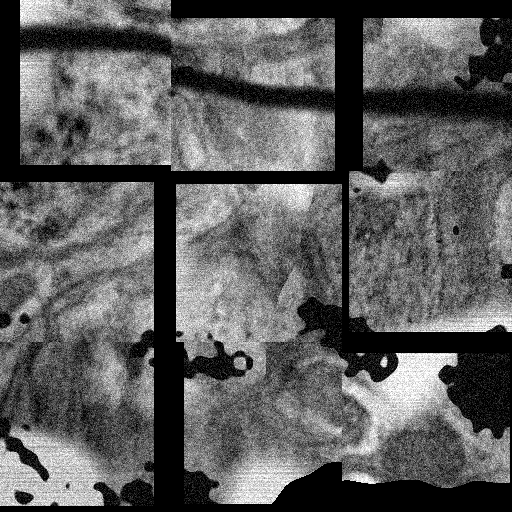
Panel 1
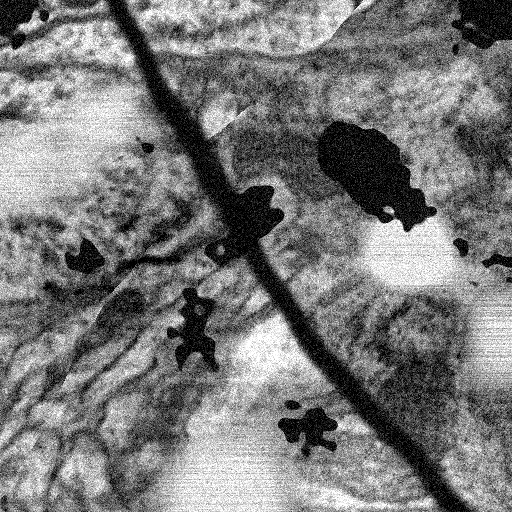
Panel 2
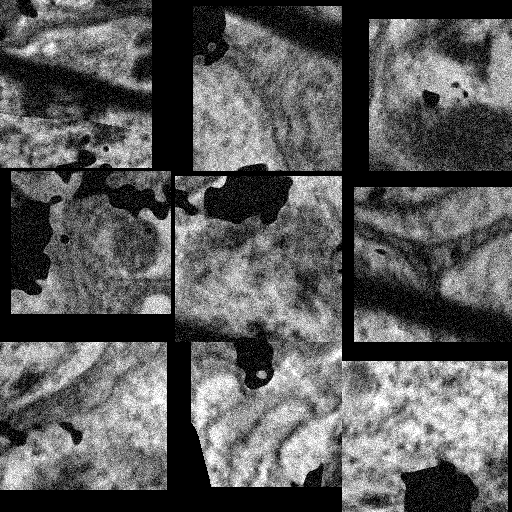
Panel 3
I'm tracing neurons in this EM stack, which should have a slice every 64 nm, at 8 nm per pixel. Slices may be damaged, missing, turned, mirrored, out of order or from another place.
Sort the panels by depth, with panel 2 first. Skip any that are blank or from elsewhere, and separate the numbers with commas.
2, 1, 3

